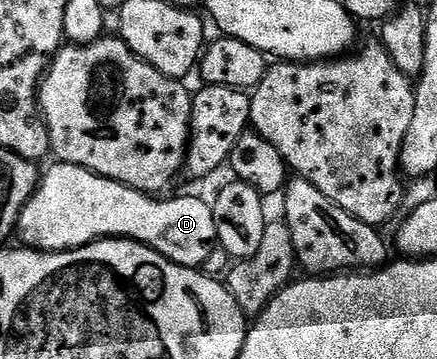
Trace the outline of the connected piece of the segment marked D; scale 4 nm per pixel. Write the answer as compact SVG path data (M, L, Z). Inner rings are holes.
M57 161L57 162L54 162L54 164L55 164L54 167L51 168L50 171L46 173L46 175L44 172L44 174L40 176L40 179L37 185L37 190L34 191L32 197L29 198L28 201L26 201L25 208L23 208L21 211L21 218L17 220L16 230L19 232L19 235L21 231L21 239L23 242L25 242L22 244L24 244L26 248L36 249L38 251L70 251L71 249L75 249L76 247L82 247L83 245L87 245L88 243L94 243L94 241L97 239L112 239L114 237L118 239L134 239L134 241L137 243L143 243L145 244L146 247L152 247L153 250L159 252L160 255L170 259L172 263L177 263L178 265L180 265L180 267L192 267L194 269L200 268L202 265L205 265L201 263L205 263L208 261L209 254L212 253L213 247L215 251L215 244L217 243L217 230L215 229L215 217L213 216L213 209L212 209L212 206L210 206L208 202L204 203L203 200L196 199L196 197L193 195L181 195L178 197L178 199L161 199L165 197L154 197L152 194L149 194L143 191L137 191L134 187L128 187L126 183L120 183L119 181L115 181L114 179L108 179L107 177L103 177L102 175L96 175L95 172L87 170L86 167L80 167L79 165L75 165L74 163L63 163L63 162Z

